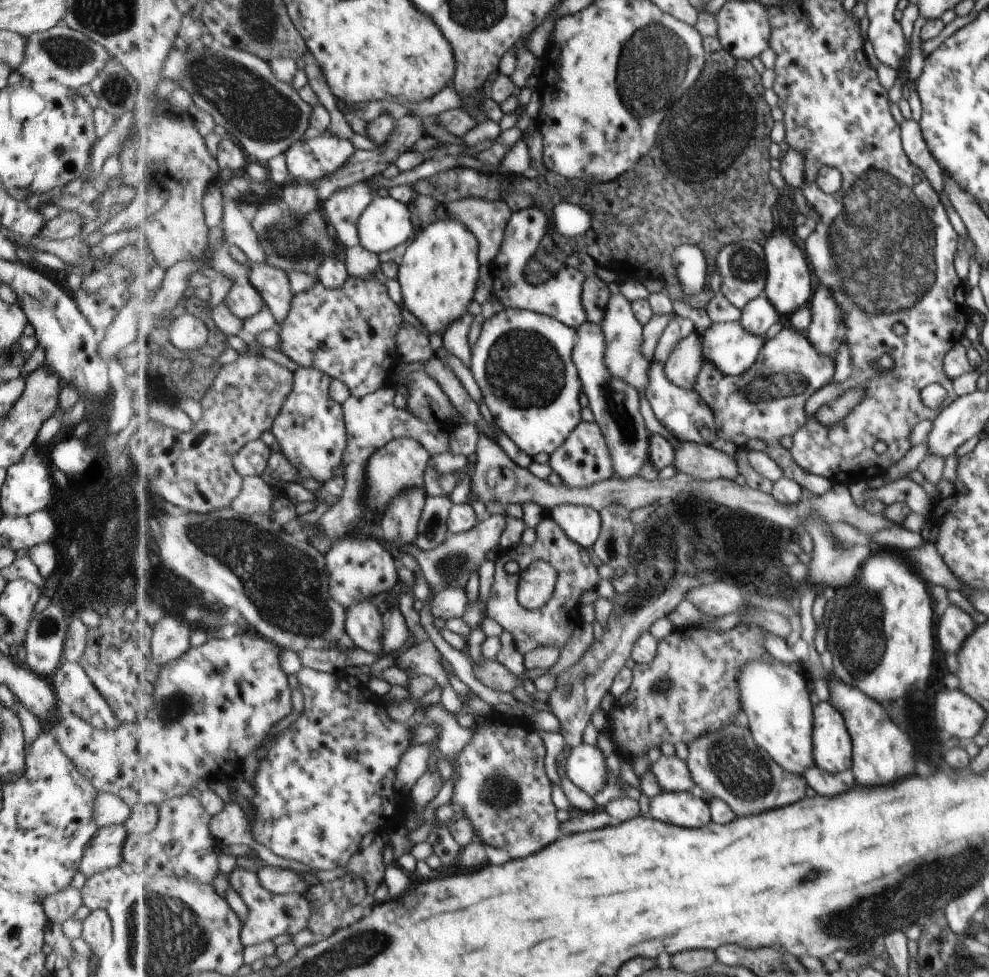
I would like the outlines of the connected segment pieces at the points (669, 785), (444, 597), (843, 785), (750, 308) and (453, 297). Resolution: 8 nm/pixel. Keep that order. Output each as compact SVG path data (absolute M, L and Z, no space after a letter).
M663 755L653 765L652 771L665 791L699 791L699 786L695 782L686 760L681 760L676 756L667 757Z
M453 586L443 589L435 594L430 601L430 612L434 618L449 619L461 618L467 610L467 594L462 586Z
M813 766L809 767L801 776L806 780L811 790L814 790L817 794L825 794L825 796L837 796L837 794L847 792L849 788L856 786L851 770L831 774Z
M765 292L755 300L749 302L745 308L742 308L741 324L754 335L764 337L773 324L777 324L779 311L776 306L768 299Z
M449 216L444 221L433 220L422 227L421 234L413 240L403 255L397 268L396 280L400 284L406 309L424 324L429 334L442 336L451 326L451 322L459 320L469 310L469 304L474 300L481 268L480 242L464 223Z

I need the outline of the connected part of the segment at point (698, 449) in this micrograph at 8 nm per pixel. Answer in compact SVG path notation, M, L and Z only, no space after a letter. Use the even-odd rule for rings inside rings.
M677 440L678 447L673 466L677 475L694 476L706 481L717 479L735 480L739 474L735 455L725 454L709 445L698 445Z

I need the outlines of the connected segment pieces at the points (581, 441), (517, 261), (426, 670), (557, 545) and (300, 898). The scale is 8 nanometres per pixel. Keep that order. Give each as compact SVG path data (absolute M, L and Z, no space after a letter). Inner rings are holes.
M595 420L593 422L581 421L568 441L550 456L549 465L561 478L563 485L571 488L589 488L594 484L617 477L608 439Z
M541 207L523 208L514 212L504 234L504 241L492 267L497 269L499 282L495 282L494 294L505 309L527 309L560 319L567 326L576 329L588 320L583 303L584 282L589 274L562 263L555 276L540 285L529 284L525 280L525 266L531 260L538 244L542 243L545 234L555 233L553 218L548 217Z
M429 640L417 646L409 647L401 656L395 658L396 666L407 674L408 677L433 676L437 678L437 682L441 684L441 688L445 692L453 690L453 686L449 684L449 674L443 668L443 656L437 650L437 646Z
M544 513L536 531L537 540L531 546L520 542L512 549L500 551L496 559L495 584L487 600L487 616L499 622L513 636L515 648L523 656L541 647L555 647L560 651L577 628L581 596L589 590L595 590L600 579L589 550L569 538L548 513ZM537 559L549 561L558 570L558 583L553 598L543 608L529 610L519 602L518 585L521 572L526 571ZM513 561L518 564L520 571L509 574L505 566Z
M239 864L232 870L229 884L239 892L249 907L249 919L245 922L241 935L245 947L267 942L278 933L293 935L308 928L312 908L306 896L299 893L286 895L272 893L260 883L257 872L253 869L240 867Z

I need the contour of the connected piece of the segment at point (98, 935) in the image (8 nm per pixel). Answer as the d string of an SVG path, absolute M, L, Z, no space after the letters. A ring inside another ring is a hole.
M95 909L82 920L80 937L97 958L105 952L105 944L112 940L112 922L105 909Z

